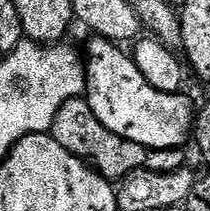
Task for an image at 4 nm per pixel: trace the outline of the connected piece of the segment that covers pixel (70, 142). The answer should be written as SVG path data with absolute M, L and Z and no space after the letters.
M74 99L64 103L57 111L49 130L51 136L65 147L74 157L86 163L101 177L122 179L133 171L153 171L154 173L175 173L184 168L182 148L178 149L146 149L113 131L109 131L93 115L86 100Z

